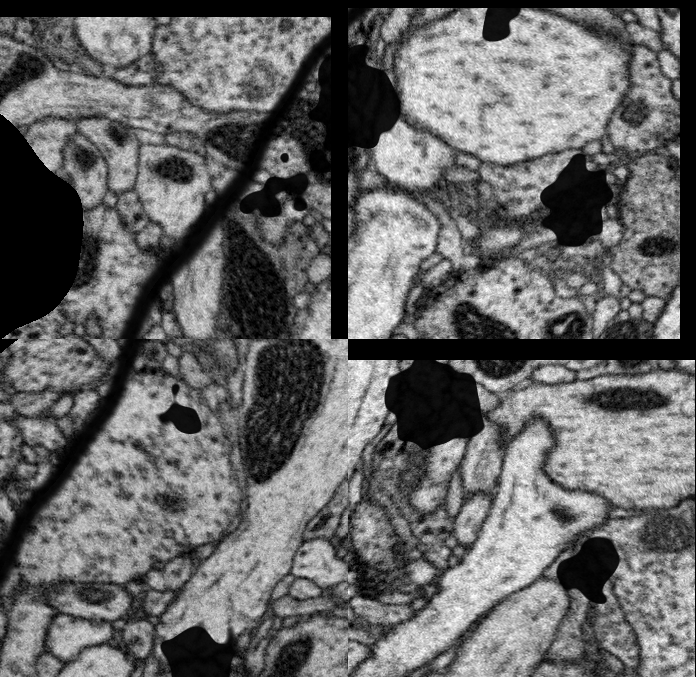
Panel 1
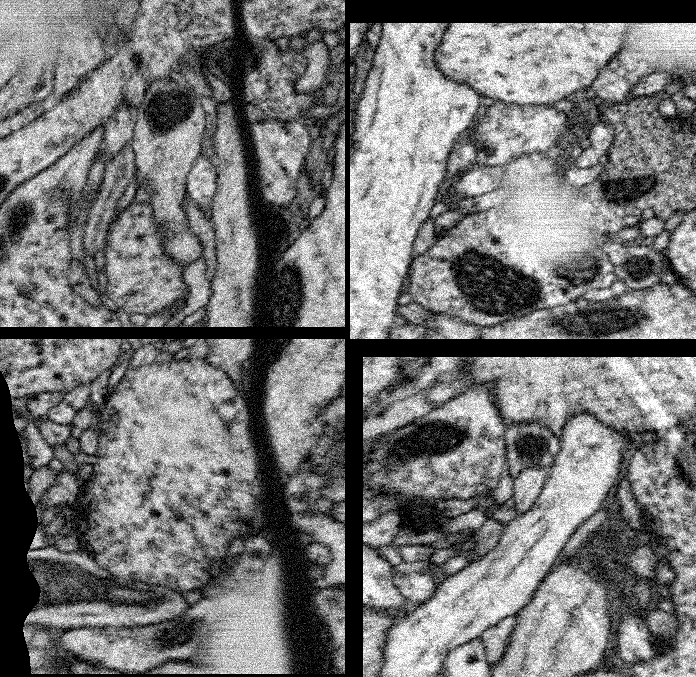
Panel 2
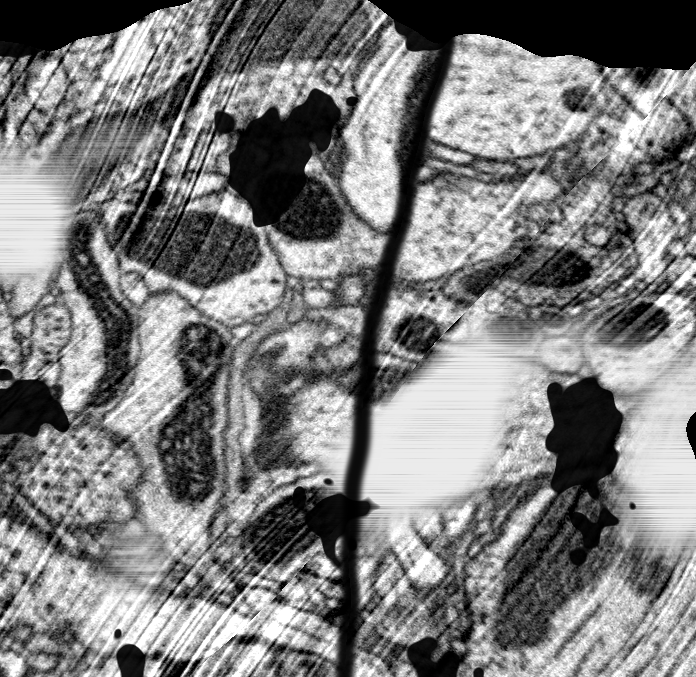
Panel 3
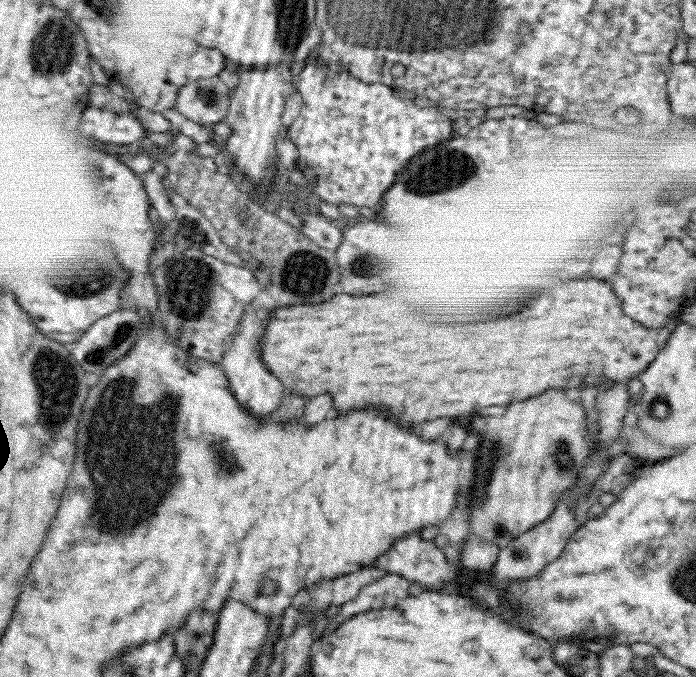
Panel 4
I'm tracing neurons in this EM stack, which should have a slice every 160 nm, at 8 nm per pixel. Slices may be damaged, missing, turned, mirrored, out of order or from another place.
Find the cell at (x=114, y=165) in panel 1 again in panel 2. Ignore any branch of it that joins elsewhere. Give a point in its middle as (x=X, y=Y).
(x=119, y=132)

